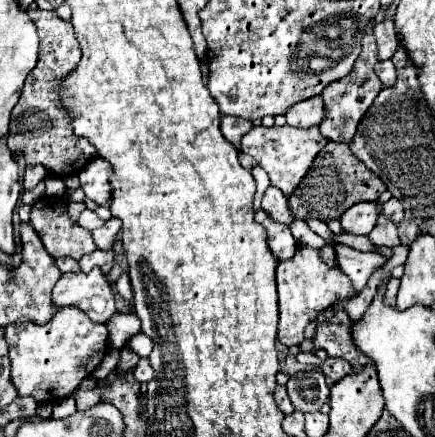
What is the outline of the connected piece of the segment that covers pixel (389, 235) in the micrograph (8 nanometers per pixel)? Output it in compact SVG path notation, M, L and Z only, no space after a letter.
M379 206L379 220L375 224L375 228L369 234L371 242L377 246L399 246L399 234L397 234L397 224L387 220L387 216L383 216L383 208Z

